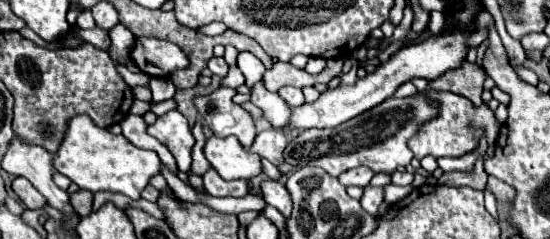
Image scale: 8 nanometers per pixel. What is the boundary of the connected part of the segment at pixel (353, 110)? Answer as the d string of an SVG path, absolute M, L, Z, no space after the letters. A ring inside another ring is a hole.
M452 31L450 35L438 35L438 37L430 37L418 45L410 45L402 51L398 51L396 55L392 55L386 63L378 65L378 69L374 73L368 73L364 79L358 79L354 85L350 87L336 87L332 91L326 91L318 97L318 101L314 103L304 103L296 109L292 109L292 119L290 119L290 129L310 129L310 127L338 127L340 123L368 111L370 107L376 107L378 103L382 103L384 99L392 97L394 91L398 89L398 85L410 81L412 77L424 77L424 79L436 79L440 77L444 71L460 67L462 59L466 57L466 45L480 45L486 39L486 31L474 31L472 37L466 41L462 37L460 31Z

